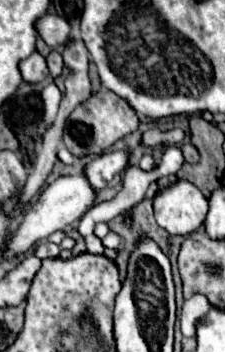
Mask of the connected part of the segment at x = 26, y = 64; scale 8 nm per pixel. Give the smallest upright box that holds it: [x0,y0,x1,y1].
[19,52,49,84]

